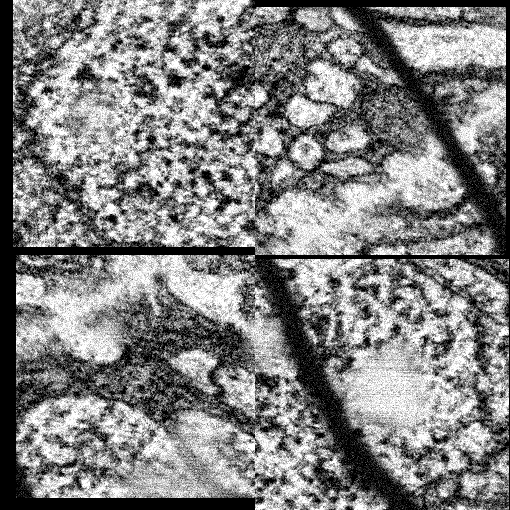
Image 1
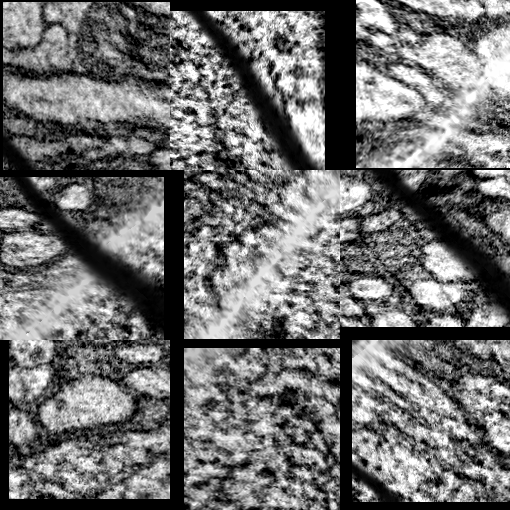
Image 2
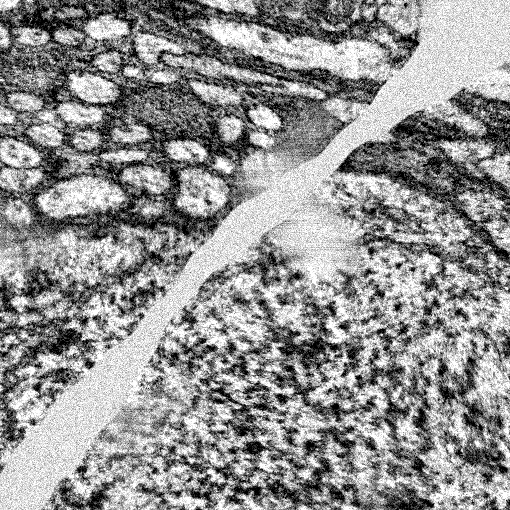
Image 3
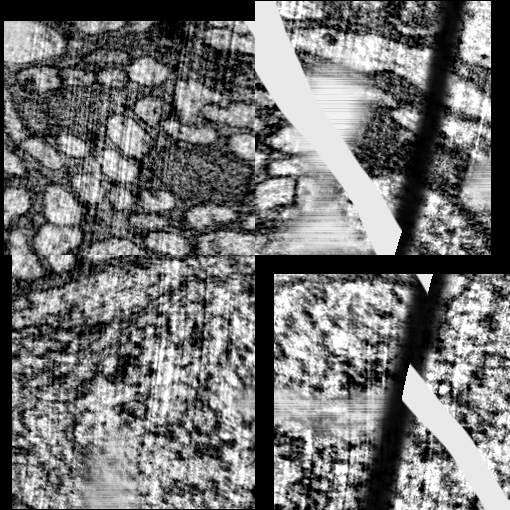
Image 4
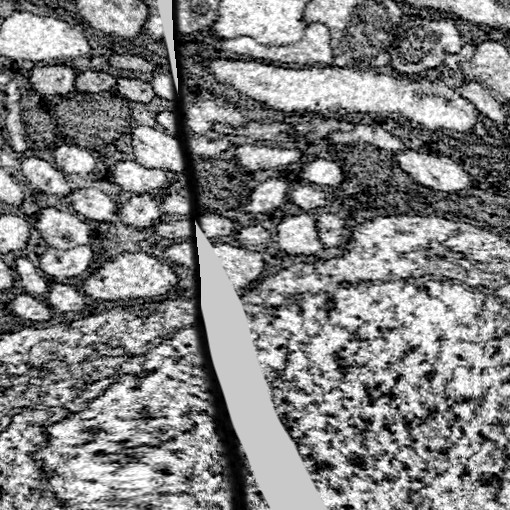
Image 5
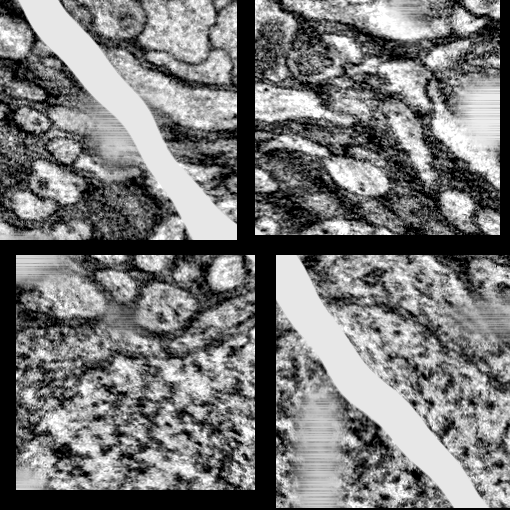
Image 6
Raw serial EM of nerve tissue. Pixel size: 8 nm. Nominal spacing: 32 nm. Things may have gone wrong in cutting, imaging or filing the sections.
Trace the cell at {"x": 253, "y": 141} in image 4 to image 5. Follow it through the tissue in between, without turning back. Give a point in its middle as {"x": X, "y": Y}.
{"x": 260, "y": 159}

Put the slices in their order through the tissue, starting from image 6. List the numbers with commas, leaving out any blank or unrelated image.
6, 1, 5, 2, 3, 4

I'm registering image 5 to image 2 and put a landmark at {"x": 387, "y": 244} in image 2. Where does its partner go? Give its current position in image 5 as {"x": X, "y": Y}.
{"x": 98, "y": 110}

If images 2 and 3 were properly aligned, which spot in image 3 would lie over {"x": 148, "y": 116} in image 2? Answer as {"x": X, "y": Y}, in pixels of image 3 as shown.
{"x": 325, "y": 68}

